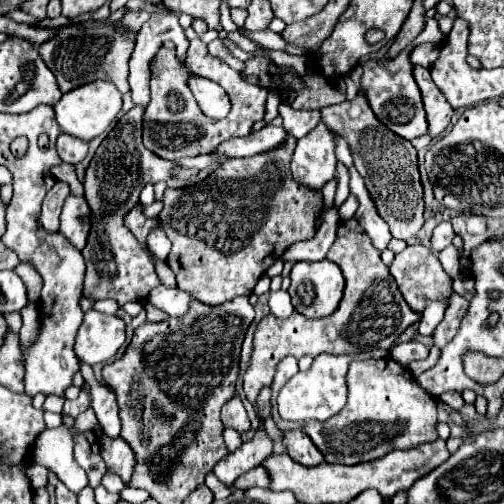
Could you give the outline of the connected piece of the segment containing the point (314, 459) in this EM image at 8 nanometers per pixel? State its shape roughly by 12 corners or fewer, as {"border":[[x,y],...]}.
{"border":[[302,430],[284,432],[288,454],[298,464],[324,462]]}

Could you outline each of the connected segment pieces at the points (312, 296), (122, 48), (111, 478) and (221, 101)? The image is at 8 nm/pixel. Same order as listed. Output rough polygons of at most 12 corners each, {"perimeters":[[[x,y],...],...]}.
{"perimeters":[[[330,260],[296,262],[294,308],[306,318],[332,314],[344,276]],[[148,12],[120,24],[62,28],[40,56],[62,92],[108,80],[128,92],[134,34]],[[106,472],[102,486],[110,492],[120,492],[124,482],[114,472]],[[212,80],[188,82],[200,110],[222,120],[230,98]]]}

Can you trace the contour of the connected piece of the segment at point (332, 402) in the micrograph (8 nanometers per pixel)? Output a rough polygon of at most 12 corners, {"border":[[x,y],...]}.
{"border":[[320,354],[278,394],[284,420],[328,420],[348,396],[352,360]]}

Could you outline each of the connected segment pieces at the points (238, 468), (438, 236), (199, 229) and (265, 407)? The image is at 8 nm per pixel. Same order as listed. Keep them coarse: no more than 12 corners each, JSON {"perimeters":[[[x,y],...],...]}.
{"perimeters":[[[264,424],[250,442],[216,464],[214,474],[226,486],[258,466],[274,450]],[[440,222],[432,234],[432,250],[444,250],[454,238],[452,224]],[[296,138],[166,188],[180,290],[250,296],[324,198]],[[270,388],[258,396],[258,414],[264,418],[270,414]]]}

